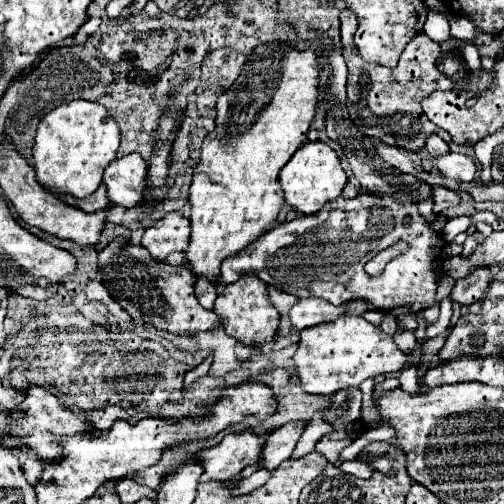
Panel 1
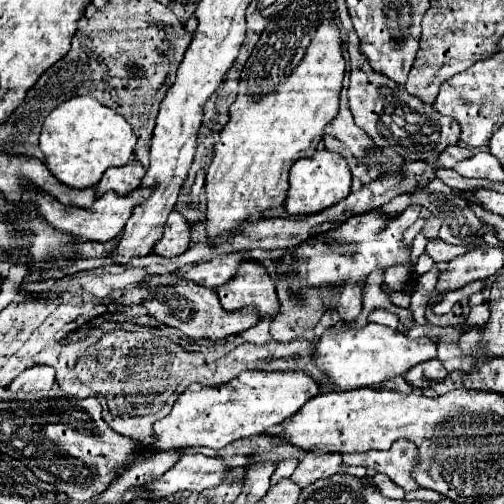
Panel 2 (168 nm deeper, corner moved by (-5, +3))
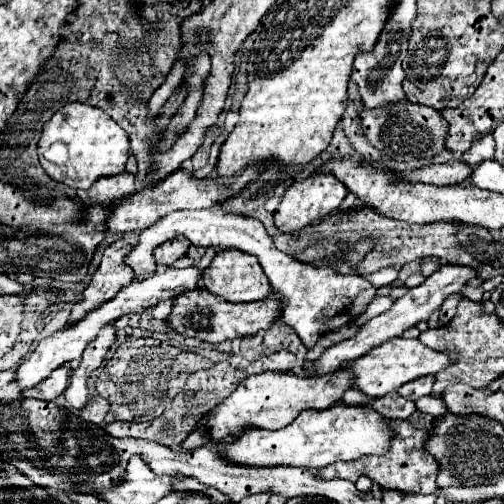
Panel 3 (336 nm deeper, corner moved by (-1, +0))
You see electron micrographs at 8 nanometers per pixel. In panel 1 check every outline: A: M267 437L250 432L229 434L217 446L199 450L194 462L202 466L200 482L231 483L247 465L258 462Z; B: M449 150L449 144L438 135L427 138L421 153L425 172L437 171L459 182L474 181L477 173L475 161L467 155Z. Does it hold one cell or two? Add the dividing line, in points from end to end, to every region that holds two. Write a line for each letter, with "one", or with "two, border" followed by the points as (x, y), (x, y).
A: one
B: two, border (423, 151), (426, 151), (432, 157), (449, 153)

